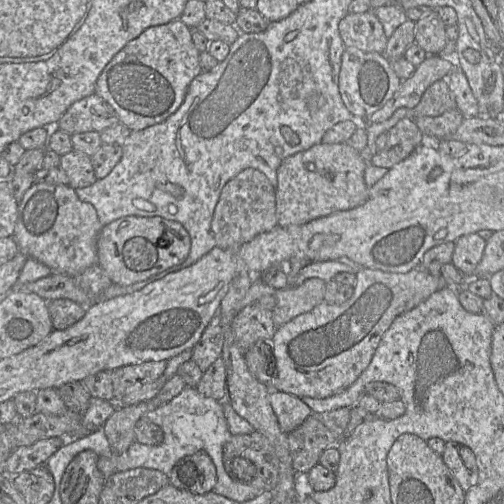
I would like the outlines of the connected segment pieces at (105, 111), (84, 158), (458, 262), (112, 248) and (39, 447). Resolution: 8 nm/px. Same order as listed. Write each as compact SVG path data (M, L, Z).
M94 92L74 102L54 127L71 136L89 131L101 132L118 122L113 108Z
M73 149L62 155L60 167L66 172L73 189L87 187L97 180L91 157L83 152Z
M478 233L468 234L461 236L455 241L454 253L452 255L452 263L456 269L462 273L467 279L479 278L474 277L474 272L482 259L484 249L486 246L486 240L479 236Z
M125 216L102 227L97 240L97 264L114 284L130 285L183 263L191 238L184 226L160 216Z
M52 437L30 446L15 449L6 460L3 472L14 476L26 470L46 464L47 460L63 445L63 438Z

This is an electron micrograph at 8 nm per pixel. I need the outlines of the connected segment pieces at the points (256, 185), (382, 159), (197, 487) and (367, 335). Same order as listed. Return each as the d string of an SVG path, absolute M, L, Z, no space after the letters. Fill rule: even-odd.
M246 168L224 185L211 222L217 247L225 250L237 249L277 225L275 188L264 173Z
M405 116L388 131L385 147L371 158L371 163L377 167L390 169L406 159L425 141L426 138L414 119Z
M195 453L180 459L169 474L170 484L195 494L214 490L216 467L206 453Z
M420 267L407 273L391 273L362 268L356 273L352 297L341 305L322 301L311 311L303 313L276 328L271 340L275 359L275 372L271 388L288 394L311 398L327 398L351 384L368 367L375 350L393 320L427 299L432 293L447 287L442 277L430 274Z

